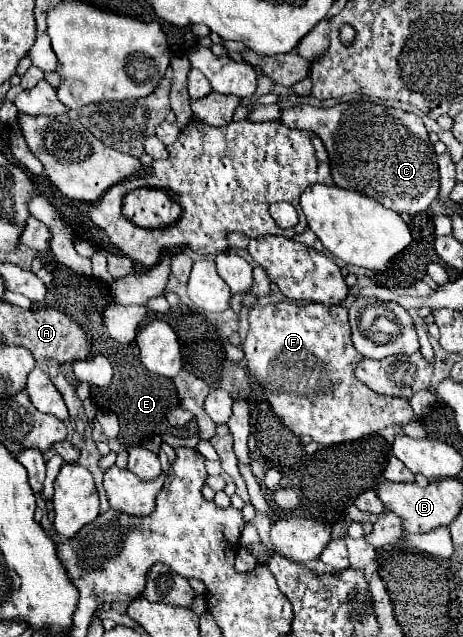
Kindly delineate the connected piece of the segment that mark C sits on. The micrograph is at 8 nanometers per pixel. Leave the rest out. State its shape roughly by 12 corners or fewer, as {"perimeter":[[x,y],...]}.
{"perimeter":[[371,101],[281,109],[337,187],[387,209],[439,195],[423,119]]}

